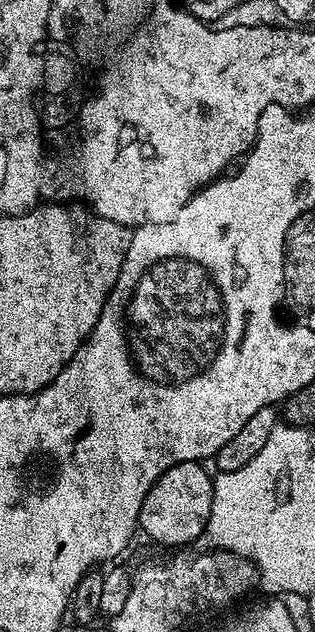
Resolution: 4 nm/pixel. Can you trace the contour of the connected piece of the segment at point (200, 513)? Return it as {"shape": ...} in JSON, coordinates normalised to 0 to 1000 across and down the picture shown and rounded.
{"shape":[[[571,731],[552,734],[483,769],[457,801],[444,801],[438,821],[448,840],[467,842],[502,861],[530,861],[540,870],[565,870],[575,861],[603,861],[654,840],[660,813],[673,807],[673,775],[679,761],[670,748],[654,748],[638,733]]]}

